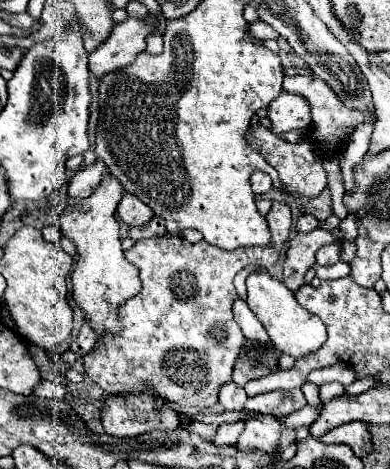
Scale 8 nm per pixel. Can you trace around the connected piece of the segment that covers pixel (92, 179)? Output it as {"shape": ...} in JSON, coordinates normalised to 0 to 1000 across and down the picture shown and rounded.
{"shape":[[[246,343],[246,348],[226,352],[221,360],[200,365],[179,382],[179,390],[174,390],[174,420],[215,424],[231,412],[241,412],[241,403],[251,399],[251,386],[262,377],[262,369],[272,369],[272,352],[262,343]]]}

